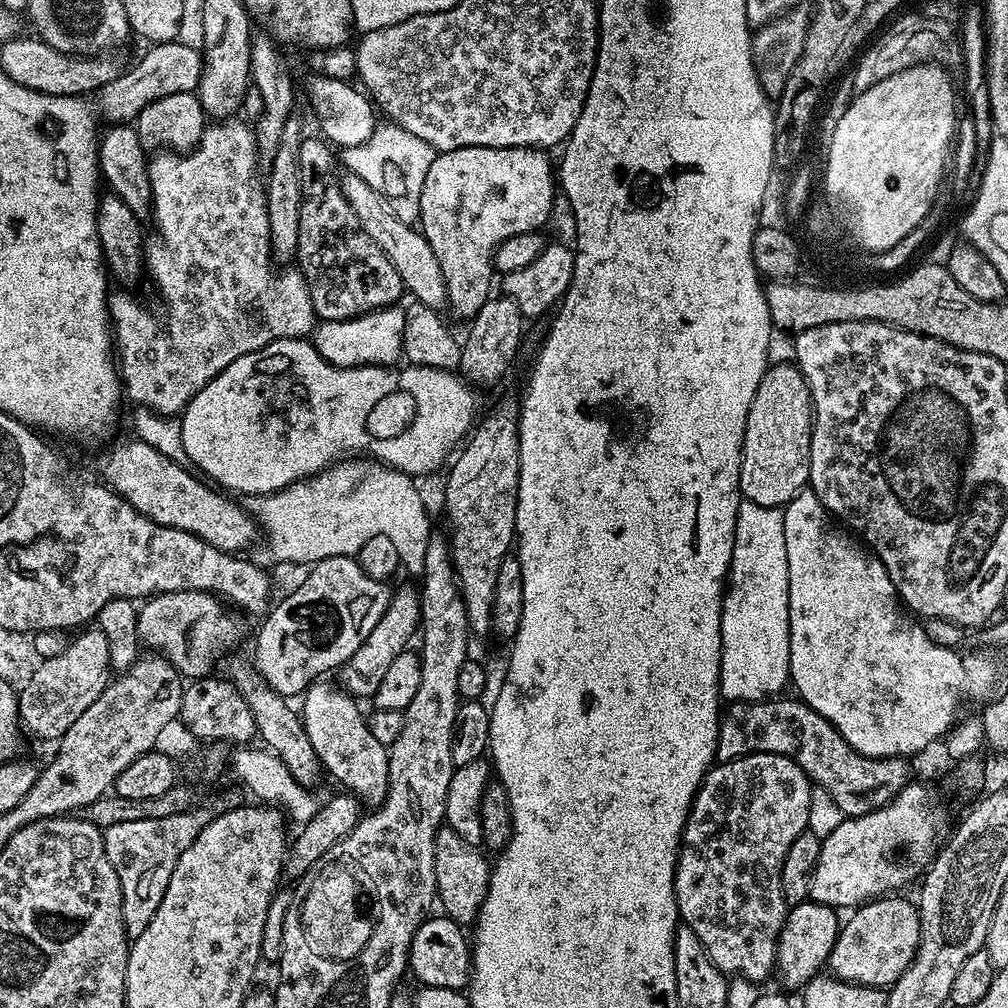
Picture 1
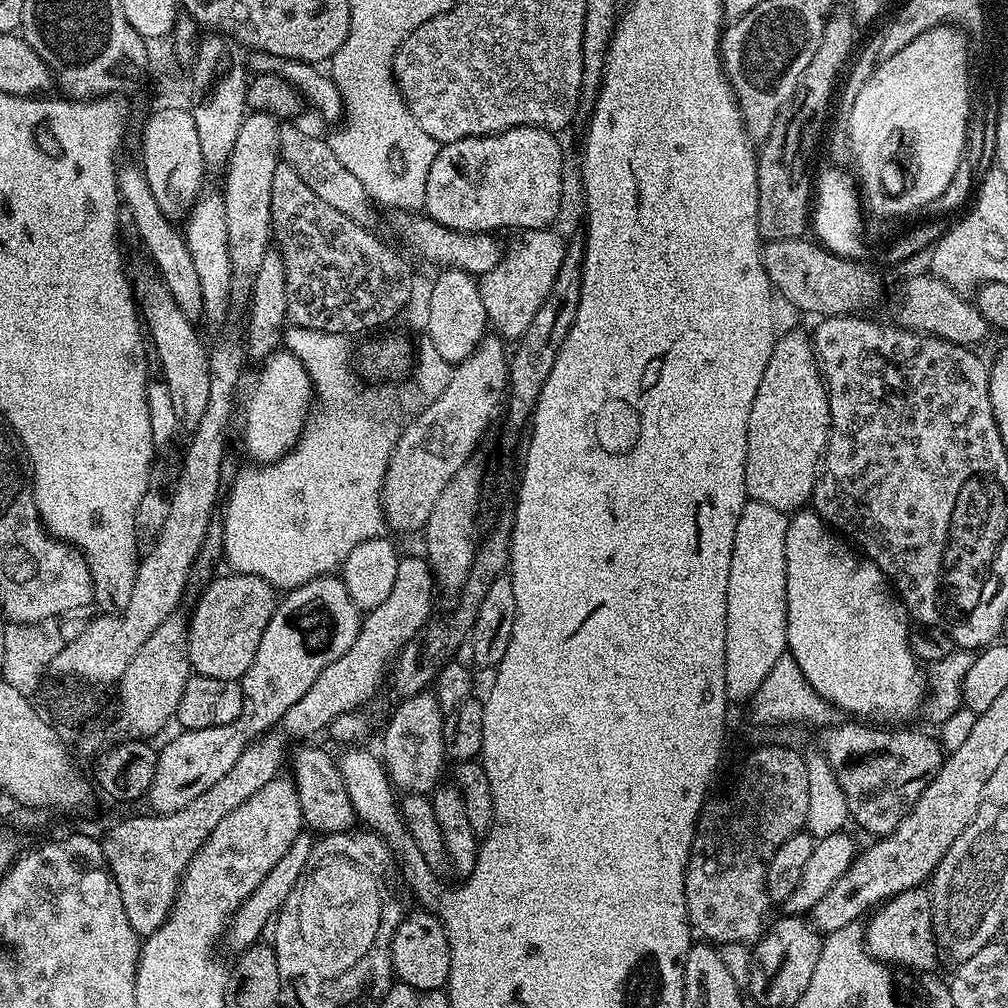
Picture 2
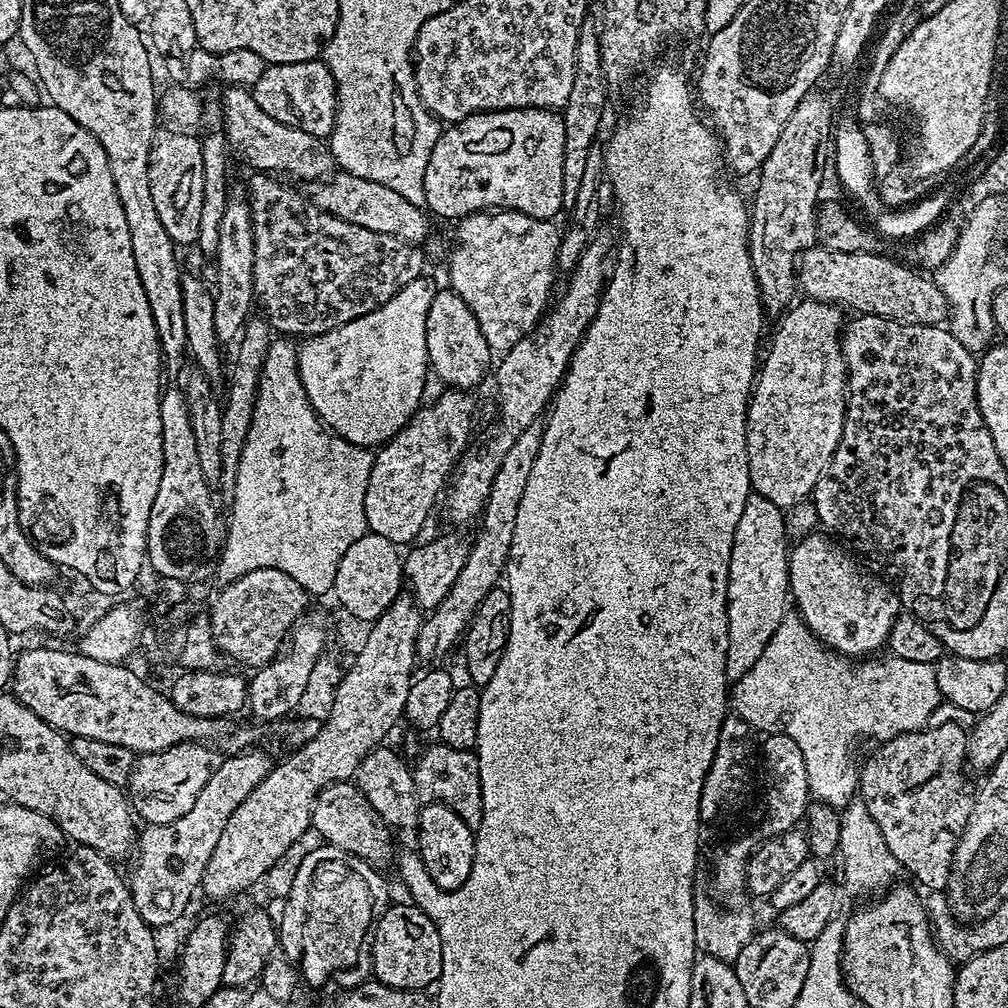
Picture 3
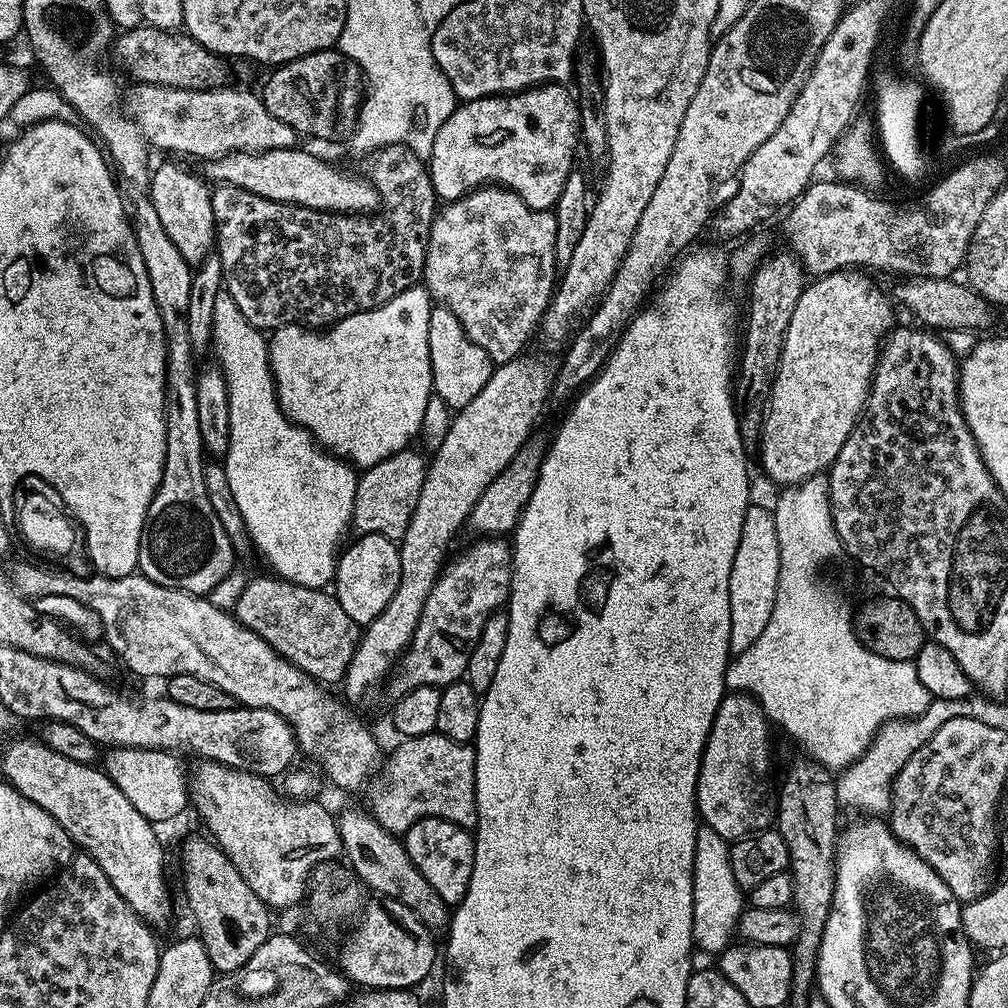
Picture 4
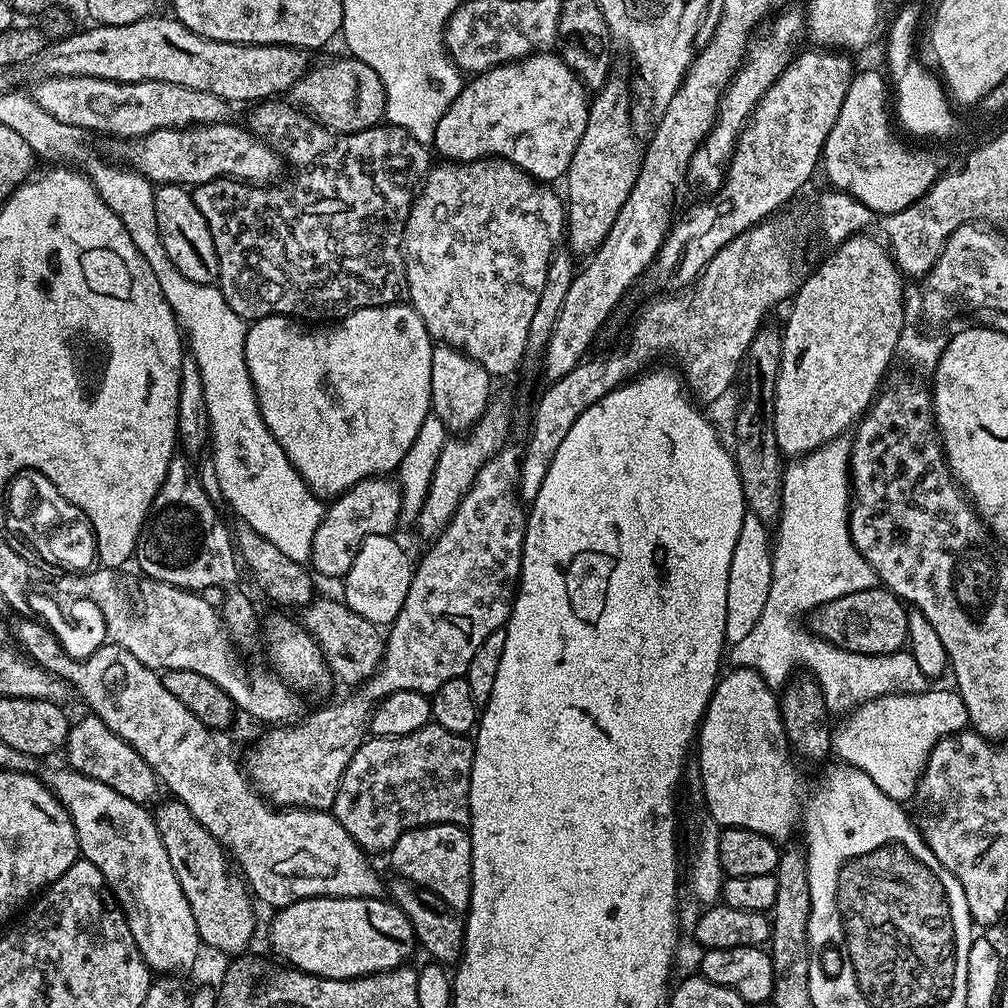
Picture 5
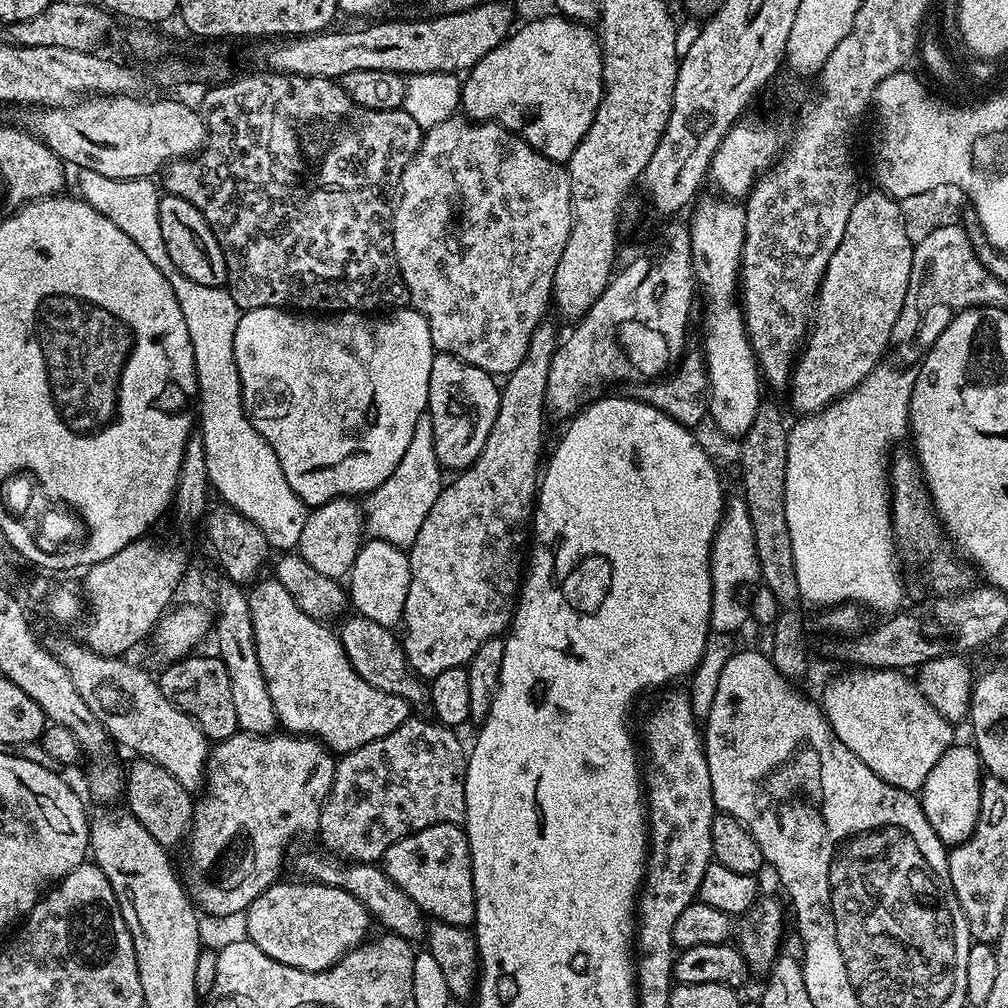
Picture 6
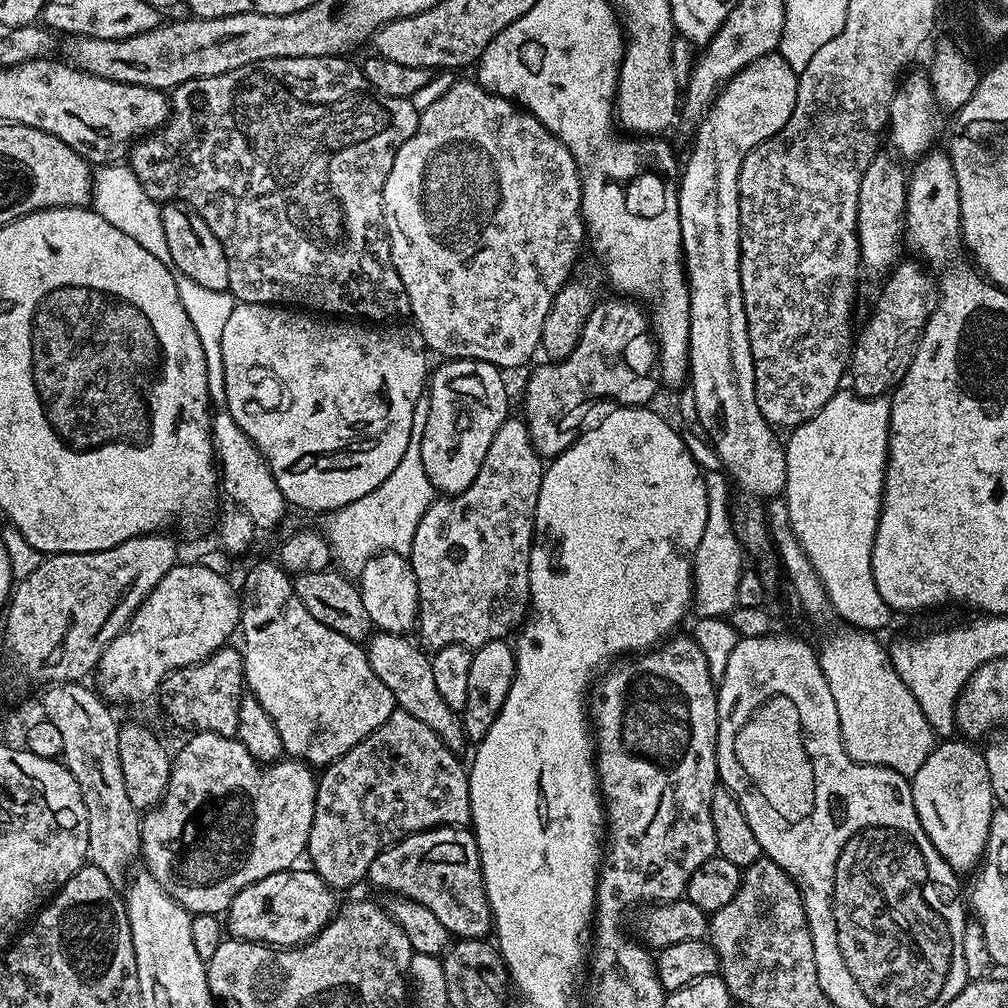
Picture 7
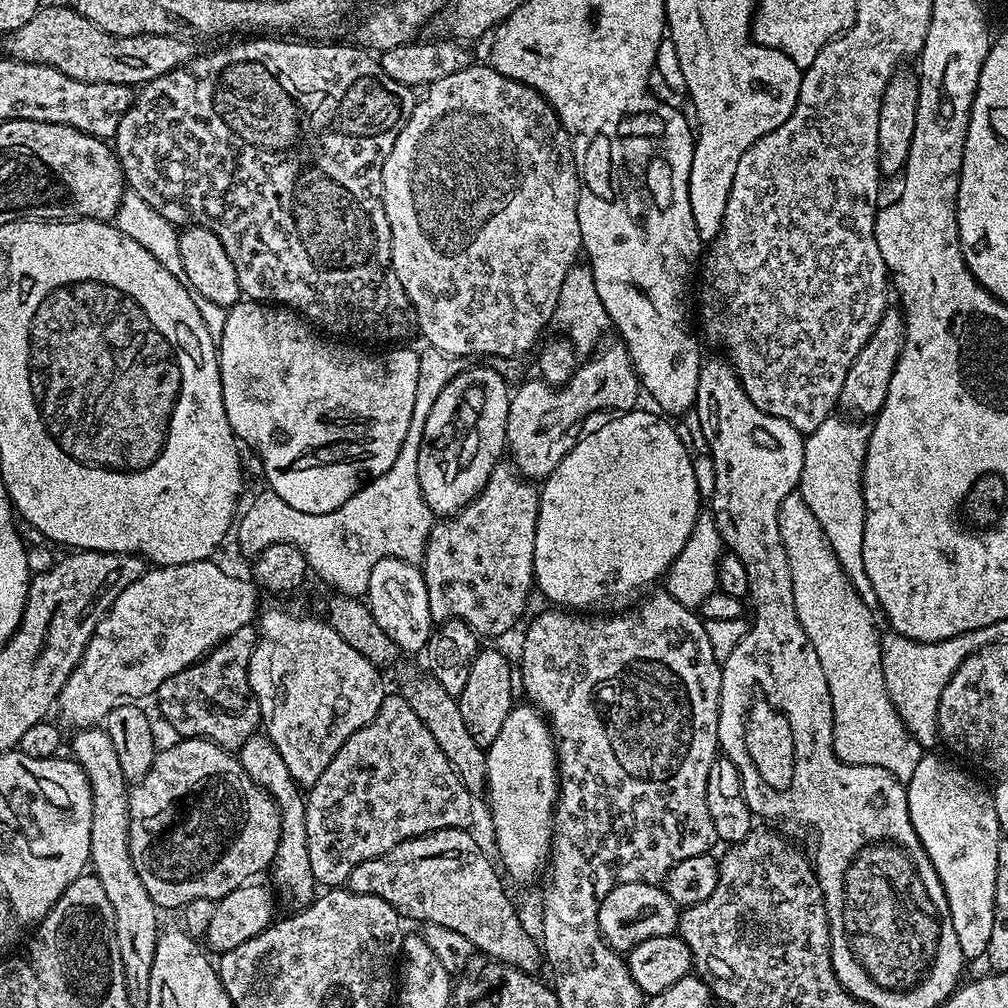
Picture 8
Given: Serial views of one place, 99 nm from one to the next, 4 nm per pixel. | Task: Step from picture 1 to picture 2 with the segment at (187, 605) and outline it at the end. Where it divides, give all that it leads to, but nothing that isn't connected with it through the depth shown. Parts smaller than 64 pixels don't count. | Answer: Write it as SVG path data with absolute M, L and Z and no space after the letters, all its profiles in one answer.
M217 575L204 585L196 609L188 620L188 663L198 676L239 681L250 670L254 654L269 620L275 612L273 585L257 576Z

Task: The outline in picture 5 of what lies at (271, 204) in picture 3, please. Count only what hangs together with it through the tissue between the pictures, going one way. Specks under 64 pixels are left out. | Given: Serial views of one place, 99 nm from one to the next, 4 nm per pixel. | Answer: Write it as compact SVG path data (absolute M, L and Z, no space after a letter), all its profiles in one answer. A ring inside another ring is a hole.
M273 98L257 103L251 127L261 140L271 144L287 163L289 160L296 167L296 177L292 184L261 186L225 178L198 184L191 189L194 206L202 210L202 218L206 218L210 226L210 238L214 238L214 250L218 254L220 267L218 287L230 310L234 310L234 314L238 314L246 322L261 320L267 316L297 316L308 322L335 322L360 308L381 308L384 304L403 301L408 291L404 265L404 224L408 220L408 210L412 207L414 190L419 189L430 171L429 149L419 144L406 130L387 122L361 132L331 132L323 124L317 124L297 105L291 102L283 104L282 101L283 99ZM308 196L312 196L312 200L328 202L334 208L328 222L332 228L330 240L336 242L328 244L328 248L324 246L324 252L318 252L320 258L312 258L318 262L310 264L320 266L310 266L310 270L282 270L286 252L274 254L272 244L266 244L266 248L262 250L262 242L256 242L256 218L262 216L262 212L278 214L282 216L284 224L290 216L294 216L294 222L290 222L294 224L290 232L290 246L284 246L280 250L300 250L296 258L300 260L300 254L308 256L310 252L302 250L308 250L308 246L302 246L302 226L308 228L308 224L302 224L302 204L298 204L296 200L304 200Z

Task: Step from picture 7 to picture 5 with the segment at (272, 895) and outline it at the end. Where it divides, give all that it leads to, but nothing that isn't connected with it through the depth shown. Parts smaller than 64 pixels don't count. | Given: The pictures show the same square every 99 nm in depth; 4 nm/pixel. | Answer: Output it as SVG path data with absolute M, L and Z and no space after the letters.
M315 896L294 902L290 906L279 909L272 920L272 948L284 960L289 960L293 969L306 972L310 976L318 976L322 980L353 980L359 976L373 976L376 972L389 972L391 968L398 968L409 963L412 951L417 951L416 935L410 926L410 918L395 902L388 898L330 898L329 896Z

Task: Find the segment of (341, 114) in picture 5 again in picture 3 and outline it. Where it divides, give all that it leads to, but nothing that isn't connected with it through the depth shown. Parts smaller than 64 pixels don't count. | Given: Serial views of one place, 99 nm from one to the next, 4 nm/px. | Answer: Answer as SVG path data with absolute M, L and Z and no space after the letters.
M323 59L269 64L250 91L254 102L277 122L306 130L311 136L331 137L332 127L336 125L336 83Z

